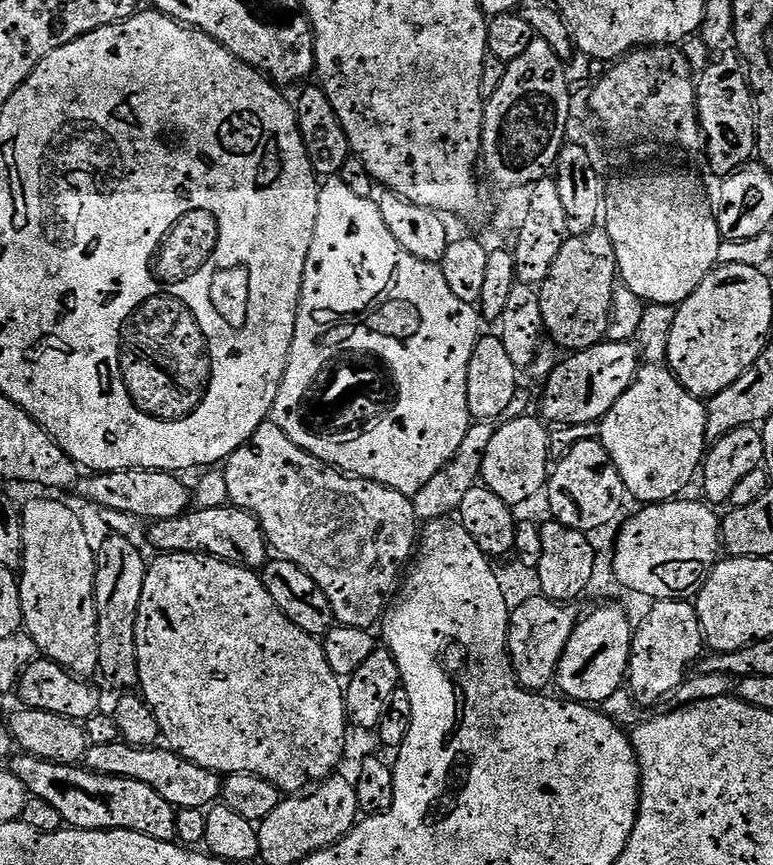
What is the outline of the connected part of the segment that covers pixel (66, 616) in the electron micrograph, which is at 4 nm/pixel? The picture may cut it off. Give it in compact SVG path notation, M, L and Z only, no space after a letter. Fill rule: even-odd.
M32 500L28 505L23 505L20 512L23 565L19 569L18 579L20 582L20 601L22 602L22 614L24 615L23 627L29 636L32 636L39 651L47 659L53 660L55 664L61 664L65 670L71 672L73 676L81 678L95 677L98 672L98 610L96 609L96 558L94 544L88 541L88 532L84 529L84 524L80 521L80 516L72 508L67 508L60 500Z

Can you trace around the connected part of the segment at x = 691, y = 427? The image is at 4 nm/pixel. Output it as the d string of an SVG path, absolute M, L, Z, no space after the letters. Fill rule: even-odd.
M663 363L641 367L626 394L599 421L599 428L598 439L614 462L625 493L644 506L677 499L695 476L697 479L709 443L705 401L687 392Z

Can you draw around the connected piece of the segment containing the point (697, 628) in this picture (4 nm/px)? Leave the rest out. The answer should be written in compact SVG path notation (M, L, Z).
M685 599L659 600L635 625L631 658L626 677L628 689L636 701L651 708L675 690L689 673L689 666L697 663L704 652L704 633L693 603Z

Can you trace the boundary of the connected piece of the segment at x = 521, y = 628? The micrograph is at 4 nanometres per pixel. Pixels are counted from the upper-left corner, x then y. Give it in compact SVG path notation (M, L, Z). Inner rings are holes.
M543 594L536 595L522 606L511 609L508 617L508 653L516 677L525 686L551 685L554 680L554 662L559 660L566 642L576 629L578 616L564 602L549 600Z

